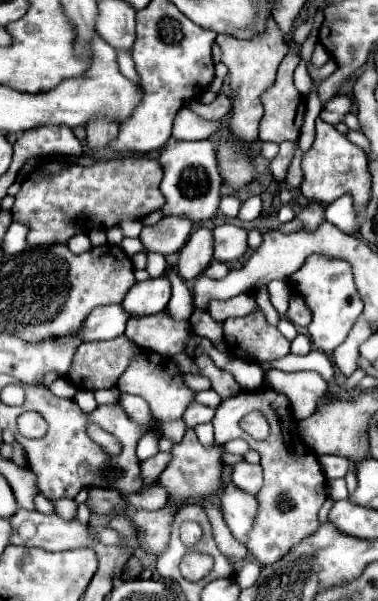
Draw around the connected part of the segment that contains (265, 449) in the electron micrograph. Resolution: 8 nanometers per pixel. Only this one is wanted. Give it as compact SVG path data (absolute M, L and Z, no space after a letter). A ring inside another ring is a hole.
M262 386L254 392L242 390L236 396L222 400L220 406L216 408L216 416L212 418L212 424L214 424L216 444L228 442L230 438L244 438L250 446L254 446L254 450L262 458L260 466L264 468L264 486L256 494L260 510L246 548L262 566L278 562L296 544L312 536L320 526L318 510L322 508L328 496L326 496L326 478L320 468L318 456L302 446L304 442L298 436L296 421L292 420L288 398L268 386ZM256 410L260 410L270 424L270 434L262 442L254 440L250 434L246 434L240 428L240 420Z

